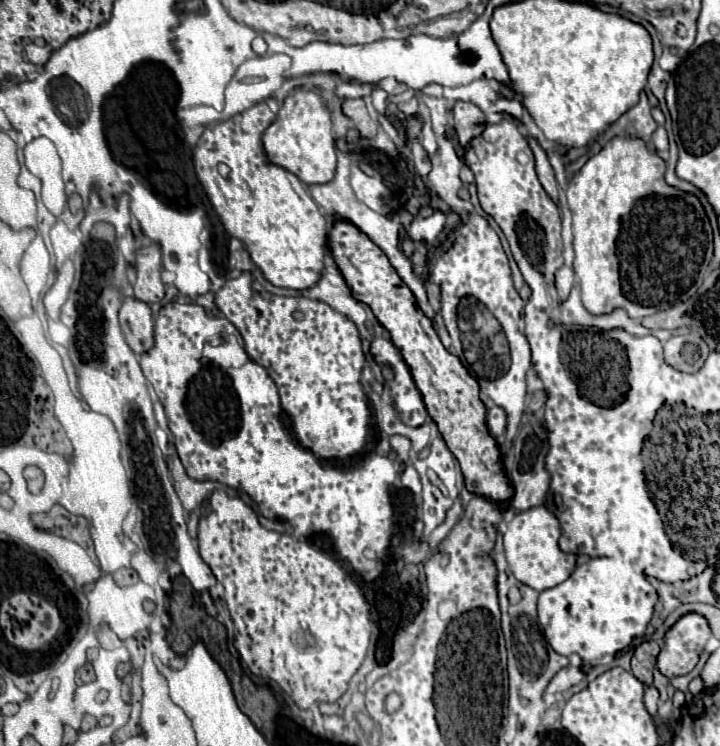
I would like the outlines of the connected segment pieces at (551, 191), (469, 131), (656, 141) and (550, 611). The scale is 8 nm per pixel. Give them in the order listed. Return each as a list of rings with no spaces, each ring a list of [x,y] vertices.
[[[527,136],[527,140],[529,140],[529,146],[531,146],[533,154],[535,154],[535,166],[537,166],[539,182],[543,184],[545,192],[547,192],[555,202],[559,202],[559,190],[557,190],[555,172],[553,172],[553,168],[551,168],[551,164],[549,164],[549,160],[547,160],[545,150],[539,146],[539,142],[537,142],[533,136]]]
[[[457,102],[453,106],[453,114],[461,146],[467,146],[475,136],[481,136],[481,130],[485,130],[487,126],[485,114],[471,102]]]
[[[657,126],[657,130],[651,136],[651,144],[655,150],[669,150],[669,142],[667,142],[667,132],[663,126]]]
[[[591,558],[589,562],[577,566],[565,582],[561,582],[555,588],[543,590],[539,594],[537,608],[539,608],[539,624],[543,626],[545,638],[557,654],[561,656],[579,654],[583,662],[593,662],[601,660],[603,656],[617,654],[619,650],[627,648],[633,642],[633,638],[643,636],[651,620],[655,602],[657,602],[655,588],[647,582],[643,574],[635,572],[631,564],[619,558]]]

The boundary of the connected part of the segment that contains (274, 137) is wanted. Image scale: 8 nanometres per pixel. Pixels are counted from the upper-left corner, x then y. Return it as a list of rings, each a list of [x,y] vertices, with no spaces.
[[[297,88],[295,96],[285,98],[277,120],[263,132],[263,150],[271,164],[277,164],[295,174],[305,184],[325,184],[335,178],[335,138],[331,134],[329,112],[321,104],[315,90]]]

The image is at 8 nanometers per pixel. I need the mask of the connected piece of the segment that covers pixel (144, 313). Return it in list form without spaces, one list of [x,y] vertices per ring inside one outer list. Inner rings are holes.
[[[127,296],[119,310],[119,322],[129,348],[137,356],[153,348],[153,318],[149,304]]]

